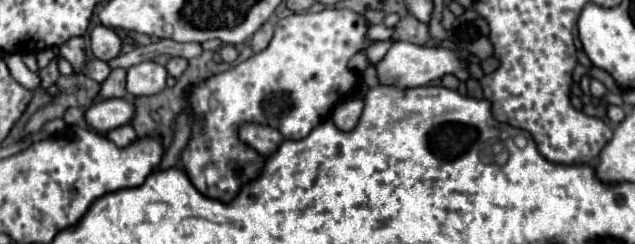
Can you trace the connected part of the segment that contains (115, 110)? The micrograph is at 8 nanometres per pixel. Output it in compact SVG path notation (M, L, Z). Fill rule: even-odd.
M110 98L104 102L94 102L86 112L86 122L98 132L110 132L114 128L126 126L134 118L132 98Z

